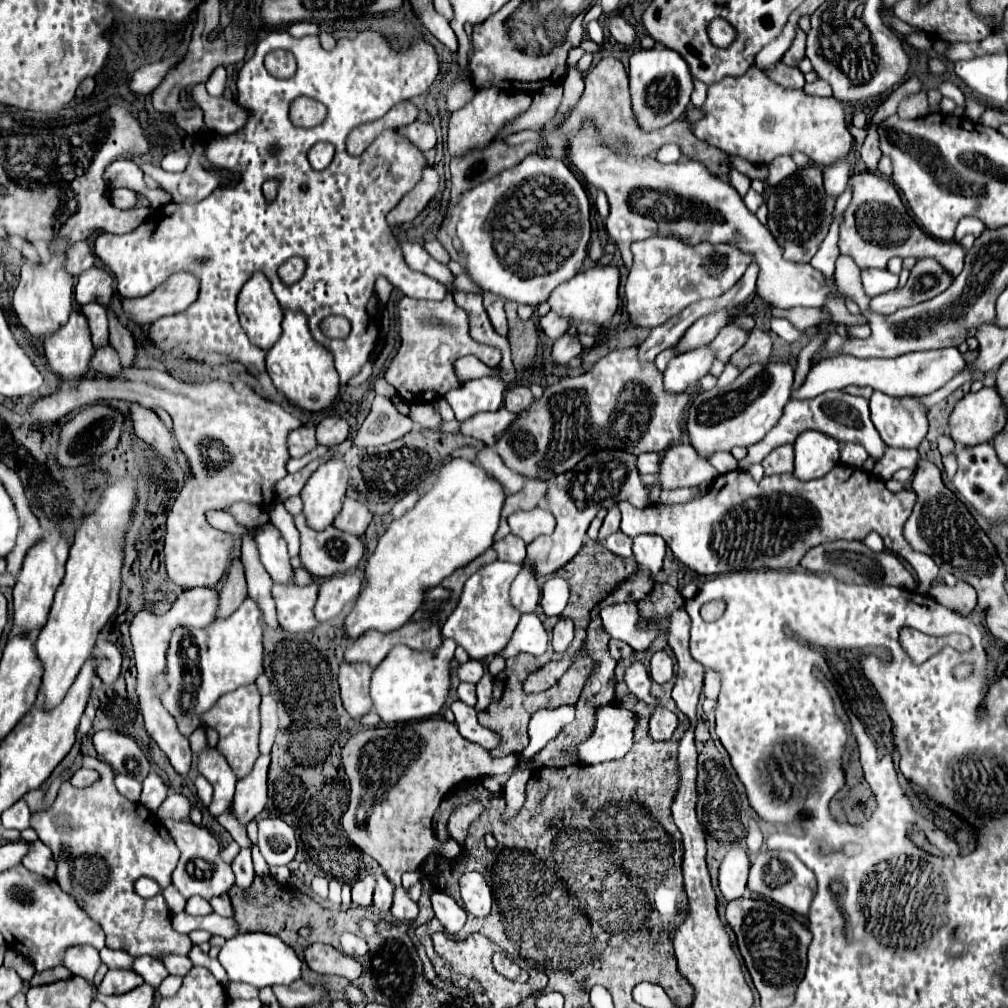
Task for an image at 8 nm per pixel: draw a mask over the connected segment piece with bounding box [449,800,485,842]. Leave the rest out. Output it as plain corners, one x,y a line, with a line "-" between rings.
473,800
473,802
461,806
459,810
455,810
451,814
451,818
449,818
449,832
451,832
453,840
465,842
469,826
483,814
483,810
485,808
483,808
483,804
479,800

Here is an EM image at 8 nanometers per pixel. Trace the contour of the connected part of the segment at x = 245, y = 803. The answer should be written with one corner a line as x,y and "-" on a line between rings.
259,756
251,772
237,782
237,792
233,800
233,816
241,826
247,826
255,820
267,804
267,768
269,756

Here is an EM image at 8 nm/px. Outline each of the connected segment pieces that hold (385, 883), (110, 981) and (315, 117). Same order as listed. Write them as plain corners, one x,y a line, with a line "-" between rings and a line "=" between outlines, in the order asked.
377,874
377,886
375,886
375,898
373,898
373,910
381,916
389,914
391,902
393,902
393,884
383,874
=
121,968
121,970
109,970
97,990
101,994
125,994
141,984
143,984
143,978
139,974
135,974
133,970
=
299,96
291,102
291,112
289,118
293,120
295,126
311,128
315,124
321,124
325,118
325,106
317,100
311,100
307,96

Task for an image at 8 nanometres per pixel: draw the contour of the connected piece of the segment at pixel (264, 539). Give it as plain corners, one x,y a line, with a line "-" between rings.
269,522
259,528
255,542
259,548
261,562
265,570
269,572
269,576
273,578
273,582
283,584
283,586
295,586
295,572
289,562
287,544
281,538
279,530

